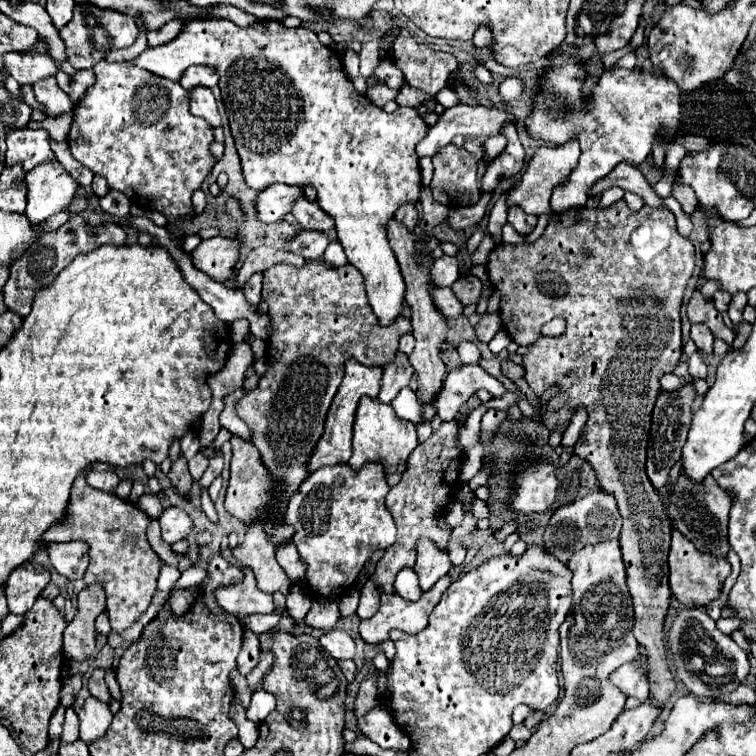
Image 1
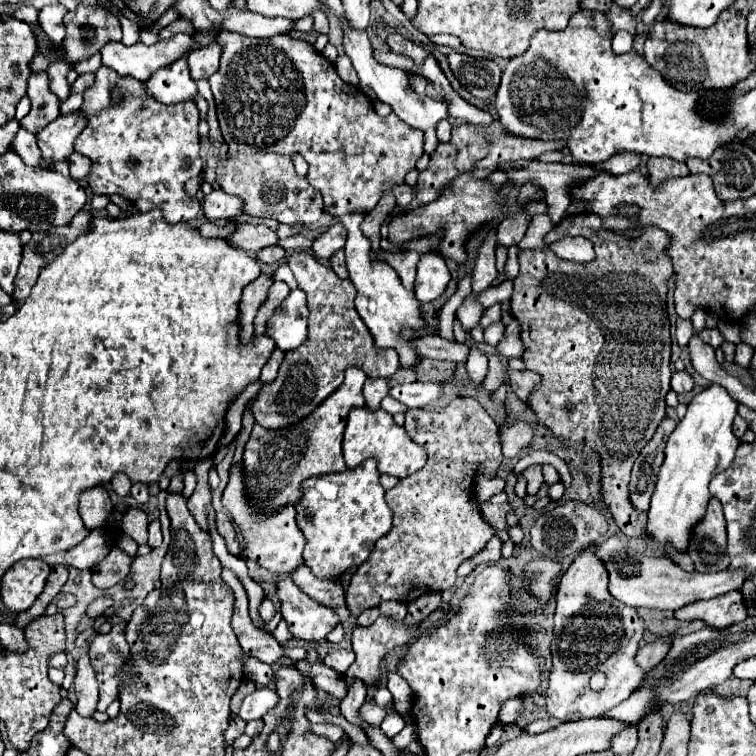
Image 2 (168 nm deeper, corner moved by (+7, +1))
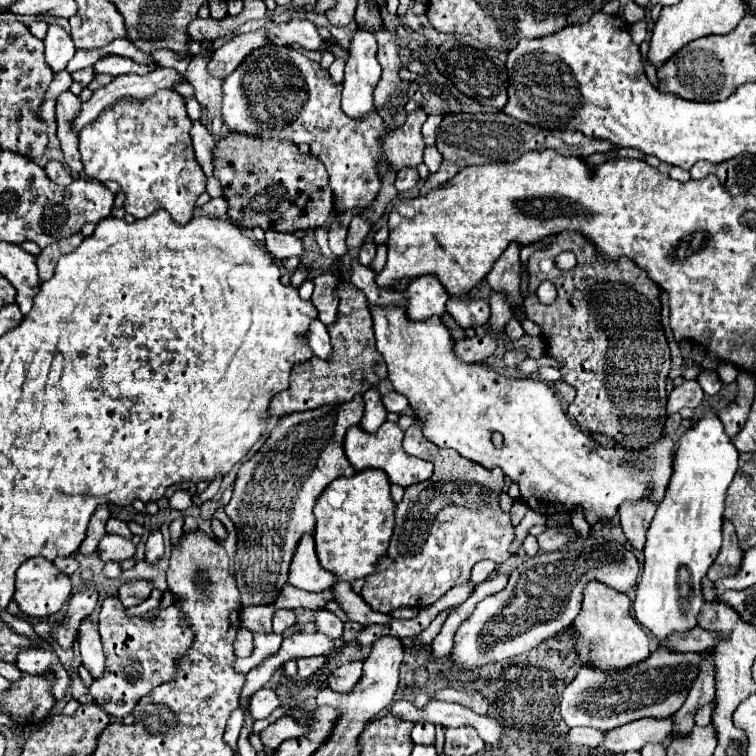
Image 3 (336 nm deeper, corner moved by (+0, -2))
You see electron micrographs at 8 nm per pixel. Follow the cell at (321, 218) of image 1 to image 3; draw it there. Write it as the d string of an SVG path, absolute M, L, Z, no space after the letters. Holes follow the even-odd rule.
M227 134L215 146L213 164L213 176L219 178L229 202L229 218L241 226L259 226L263 230L279 232L313 230L323 226L333 212L333 194L323 164L319 164L317 158L311 158L311 154L301 156L293 142L263 142L261 138L251 138L247 134Z

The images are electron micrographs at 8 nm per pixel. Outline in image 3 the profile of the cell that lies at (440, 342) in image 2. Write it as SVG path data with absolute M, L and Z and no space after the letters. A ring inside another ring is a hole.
M475 336L475 338L465 338L455 342L455 356L461 358L463 362L481 362L487 356L491 356L497 348L497 340L491 336Z

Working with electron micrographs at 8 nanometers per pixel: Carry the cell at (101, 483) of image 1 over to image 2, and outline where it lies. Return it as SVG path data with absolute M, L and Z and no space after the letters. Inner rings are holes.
M92 487L82 493L80 497L80 517L84 527L96 529L106 523L112 513L112 503L104 487Z

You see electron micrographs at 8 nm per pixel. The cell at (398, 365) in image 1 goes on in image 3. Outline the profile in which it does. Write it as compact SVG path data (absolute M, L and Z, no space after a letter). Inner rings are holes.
M369 388L363 394L363 400L365 400L365 416L361 420L361 426L367 432L375 432L385 422L387 410L383 408L383 400L381 400L381 394L377 388Z

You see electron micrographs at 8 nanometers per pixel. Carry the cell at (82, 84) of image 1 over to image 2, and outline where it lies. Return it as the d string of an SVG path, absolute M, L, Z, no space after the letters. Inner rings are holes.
M94 73L80 75L72 85L72 93L84 93L88 87L92 87L92 81L94 81Z

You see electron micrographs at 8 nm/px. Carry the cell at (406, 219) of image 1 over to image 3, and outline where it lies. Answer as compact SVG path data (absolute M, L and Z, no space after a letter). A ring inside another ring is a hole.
M399 170L397 172L397 180L395 180L395 188L399 192L407 192L407 190L415 188L417 182L419 182L417 170Z

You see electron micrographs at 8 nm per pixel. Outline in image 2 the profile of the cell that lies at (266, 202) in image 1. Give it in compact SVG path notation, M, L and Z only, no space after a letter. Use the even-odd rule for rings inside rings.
M216 189L210 195L206 195L202 207L208 221L220 221L242 213L242 201L236 199L234 195L224 193L222 189Z

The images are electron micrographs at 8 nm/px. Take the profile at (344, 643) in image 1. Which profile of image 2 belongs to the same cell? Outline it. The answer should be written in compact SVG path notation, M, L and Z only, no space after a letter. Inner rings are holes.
M332 649L326 659L324 659L324 665L334 669L336 673L344 675L348 671L348 667L354 663L354 651L352 649Z

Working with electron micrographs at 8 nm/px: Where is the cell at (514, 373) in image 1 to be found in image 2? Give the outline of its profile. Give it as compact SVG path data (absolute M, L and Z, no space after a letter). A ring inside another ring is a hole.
M510 371L510 387L516 391L516 395L522 399L522 395L530 395L536 385L540 385L542 379L534 371Z

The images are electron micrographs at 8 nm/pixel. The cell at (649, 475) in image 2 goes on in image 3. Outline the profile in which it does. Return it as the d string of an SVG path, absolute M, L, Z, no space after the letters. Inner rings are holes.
M639 498L635 502L623 502L619 508L621 514L621 528L627 536L627 540L633 544L633 548L643 550L645 546L645 532L651 524L651 518L655 516L657 504L651 498Z

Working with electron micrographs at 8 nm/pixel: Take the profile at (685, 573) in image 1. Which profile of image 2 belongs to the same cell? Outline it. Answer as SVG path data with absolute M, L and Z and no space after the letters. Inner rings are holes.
M732 591L708 601L696 601L678 609L676 619L680 621L704 621L708 627L730 627L732 623L740 623L746 619L746 605L740 591Z

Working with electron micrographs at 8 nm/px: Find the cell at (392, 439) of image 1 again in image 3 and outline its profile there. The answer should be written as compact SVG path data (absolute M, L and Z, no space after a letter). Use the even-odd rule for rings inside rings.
M385 422L375 434L363 430L361 426L351 426L351 428L347 430L343 448L345 448L345 454L347 454L349 462L353 464L353 468L355 468L357 472L359 472L359 470L365 470L365 468L385 470L387 476L389 476L389 480L391 480L393 484L403 486L403 488L431 478L431 474L433 474L433 464L427 462L427 460L419 460L419 458L409 456L407 452L403 452L401 440L403 440L403 430L401 430L395 422Z

